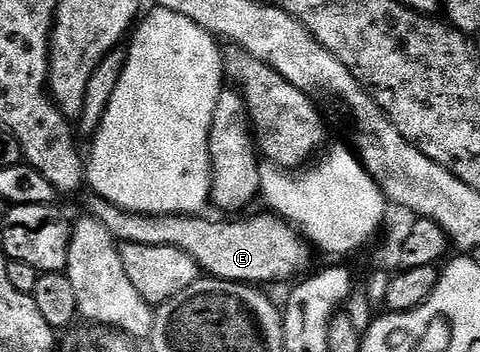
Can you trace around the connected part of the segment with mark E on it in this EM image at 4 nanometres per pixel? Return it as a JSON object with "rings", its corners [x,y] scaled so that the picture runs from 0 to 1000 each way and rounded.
{"rings":[[[190,551],[185,563],[177,594],[183,611],[208,639],[221,642],[225,662],[235,668],[248,693],[365,702],[392,719],[392,730],[408,741],[415,773],[427,776],[440,793],[515,810],[554,810],[546,804],[588,804],[594,793],[613,798],[648,767],[648,693],[640,690],[596,625],[567,605],[529,611],[506,634],[435,634],[433,625],[421,622],[429,616],[283,611],[273,599],[250,597],[204,554]]]}

